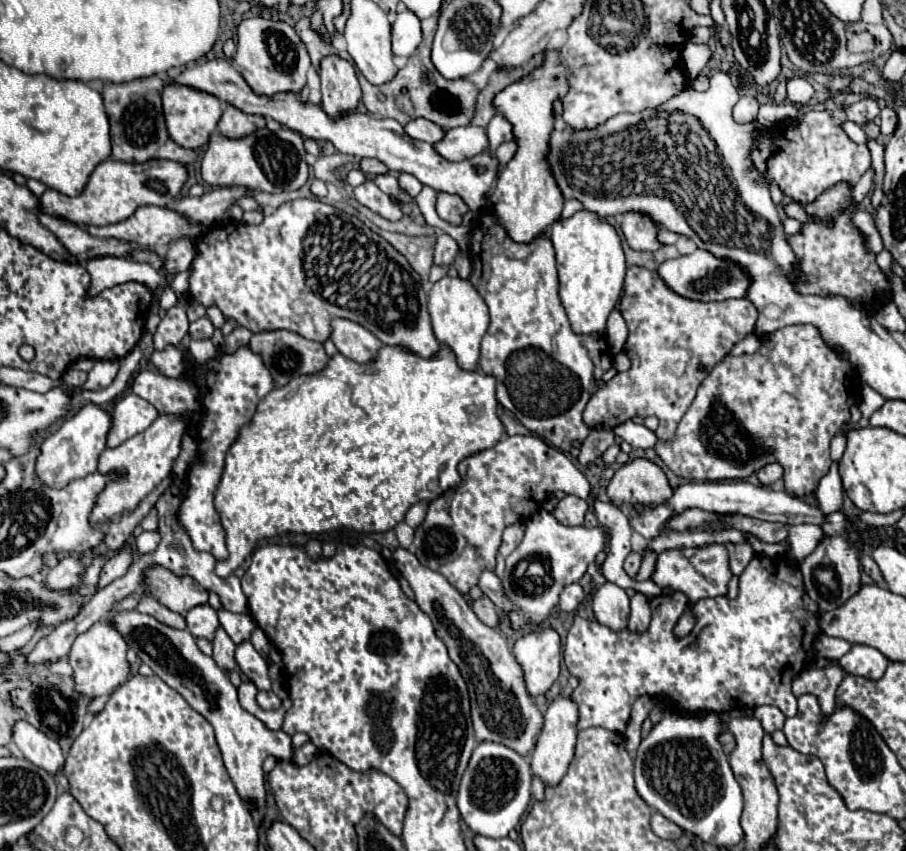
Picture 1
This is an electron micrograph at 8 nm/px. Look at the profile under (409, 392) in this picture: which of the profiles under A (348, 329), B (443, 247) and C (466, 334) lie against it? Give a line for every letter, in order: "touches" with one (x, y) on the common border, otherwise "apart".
A: touches (357, 361)
B: apart
C: touches (456, 358)

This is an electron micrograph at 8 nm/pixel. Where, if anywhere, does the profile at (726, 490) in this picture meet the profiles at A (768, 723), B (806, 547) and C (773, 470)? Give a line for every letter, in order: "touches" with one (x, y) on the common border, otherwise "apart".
A: apart
B: touches (810, 523)
C: touches (770, 485)

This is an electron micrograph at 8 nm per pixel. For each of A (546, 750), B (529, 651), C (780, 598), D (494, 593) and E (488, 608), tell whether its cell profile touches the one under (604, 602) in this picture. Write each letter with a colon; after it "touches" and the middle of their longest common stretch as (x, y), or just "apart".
A: apart
B: apart
C: touches (606, 626)
D: apart
E: apart

